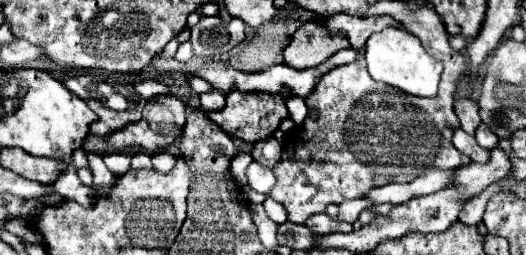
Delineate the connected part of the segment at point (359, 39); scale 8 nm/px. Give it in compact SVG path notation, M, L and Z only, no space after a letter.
M333 16L333 20L321 20L329 32L345 32L347 40L353 48L363 48L367 38L387 26L403 28L397 20L391 16L379 16L379 18L359 18L359 16Z

